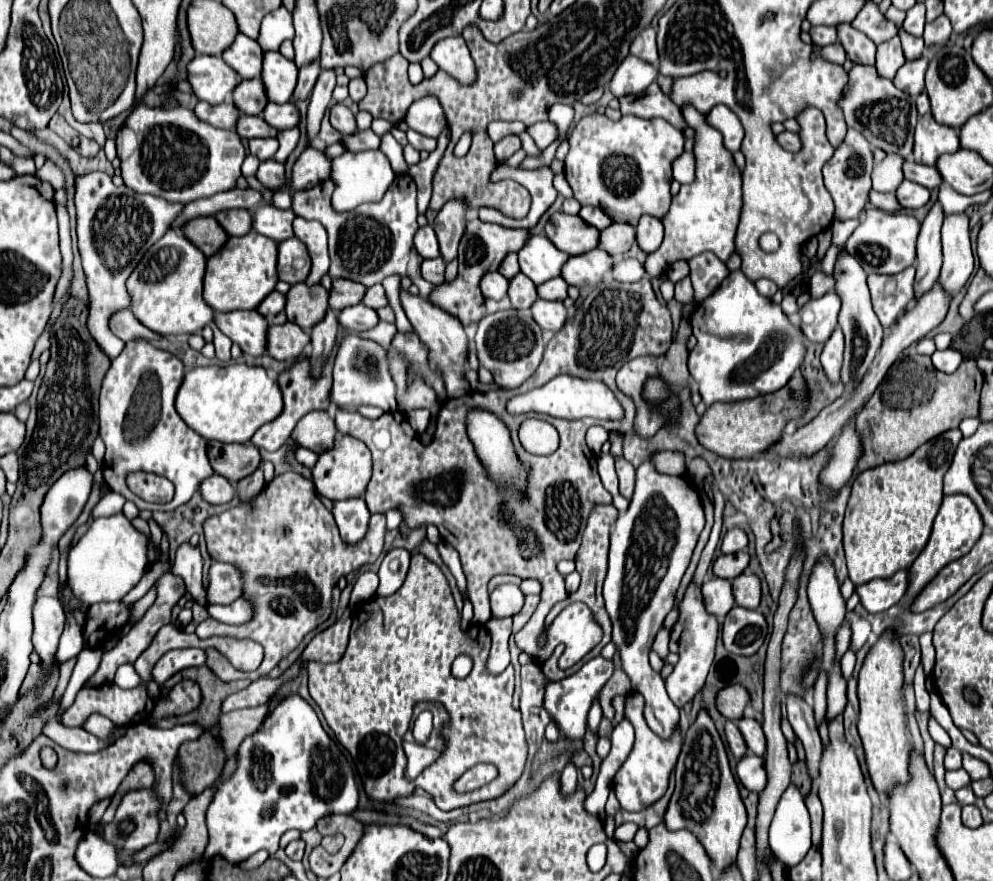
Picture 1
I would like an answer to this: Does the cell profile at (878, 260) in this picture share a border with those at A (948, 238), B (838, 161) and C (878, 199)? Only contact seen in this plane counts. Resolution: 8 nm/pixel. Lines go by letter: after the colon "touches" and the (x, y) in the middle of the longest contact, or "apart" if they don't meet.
A: apart
B: touches (862, 212)
C: touches (885, 210)

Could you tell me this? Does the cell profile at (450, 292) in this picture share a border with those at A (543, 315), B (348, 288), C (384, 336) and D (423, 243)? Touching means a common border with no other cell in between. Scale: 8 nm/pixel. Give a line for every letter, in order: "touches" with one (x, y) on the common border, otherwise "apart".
A: apart
B: apart
C: apart
D: apart

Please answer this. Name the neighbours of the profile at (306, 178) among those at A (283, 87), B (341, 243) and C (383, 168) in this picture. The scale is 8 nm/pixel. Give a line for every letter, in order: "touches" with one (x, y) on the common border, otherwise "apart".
A: apart
B: touches (312, 186)
C: touches (331, 167)

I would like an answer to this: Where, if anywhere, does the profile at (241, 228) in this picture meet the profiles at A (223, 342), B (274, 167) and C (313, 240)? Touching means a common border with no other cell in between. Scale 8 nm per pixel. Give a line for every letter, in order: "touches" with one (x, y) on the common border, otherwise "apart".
A: apart
B: apart
C: apart

